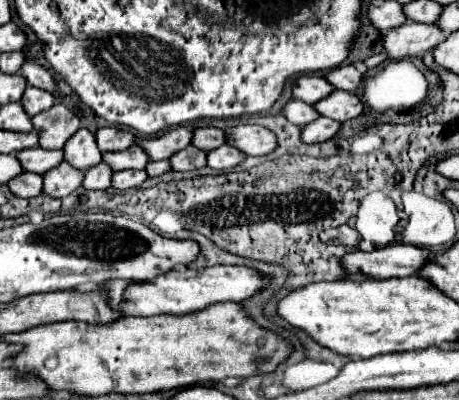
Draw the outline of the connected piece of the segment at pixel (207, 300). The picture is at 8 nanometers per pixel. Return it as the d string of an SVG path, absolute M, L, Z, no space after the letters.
M215 265L207 269L181 269L171 271L167 275L157 277L155 281L147 283L131 283L131 281L109 281L105 283L105 289L111 297L111 305L123 315L159 315L159 313L171 313L171 315L189 315L195 311L201 311L209 305L221 303L221 301L245 301L253 295L265 291L271 283L271 277L239 265Z

